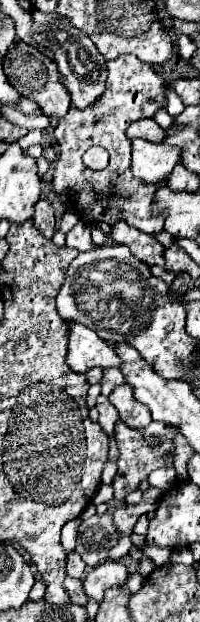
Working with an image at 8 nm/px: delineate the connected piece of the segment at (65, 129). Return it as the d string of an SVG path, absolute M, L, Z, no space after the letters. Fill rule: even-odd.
M132 55L108 61L108 79L106 89L100 95L100 103L96 103L92 109L70 109L54 129L56 141L60 145L60 157L56 161L52 187L58 193L62 205L76 211L88 225L106 223L112 227L118 221L126 221L128 225L148 235L164 231L164 215L154 215L152 201L156 189L160 189L160 185L168 185L168 181L162 179L158 183L146 185L132 175L132 141L126 135L130 123L138 119L154 119L156 111L162 107L166 107L166 83L152 69L152 65L142 63ZM92 145L102 145L108 149L110 167L102 171L84 167L82 155Z

